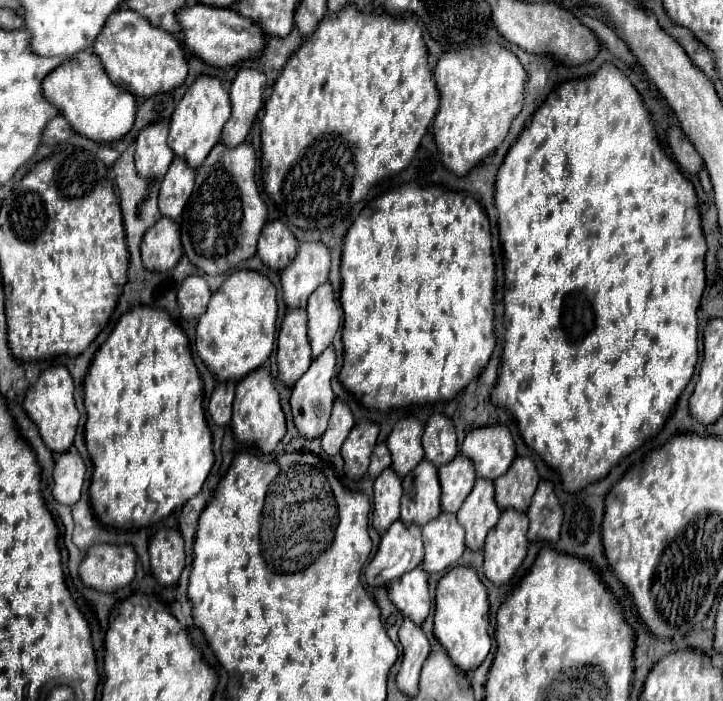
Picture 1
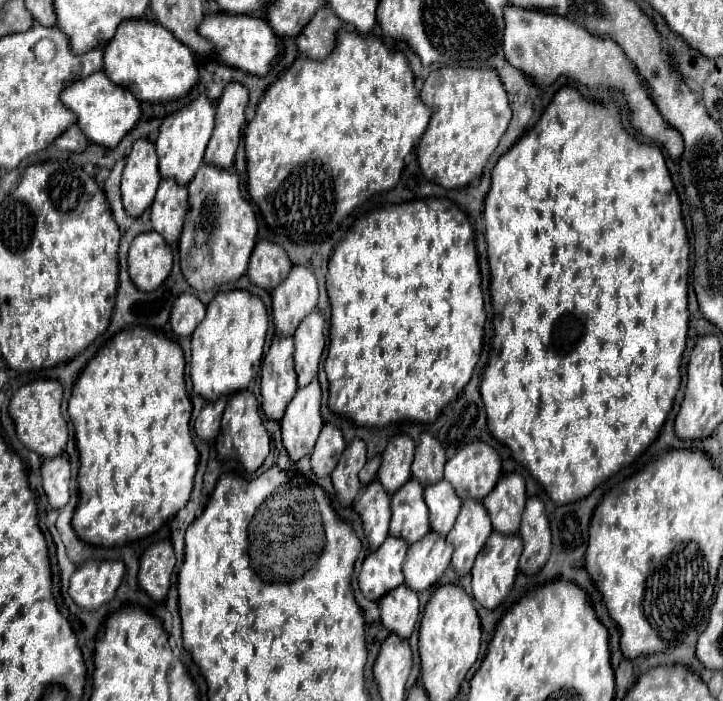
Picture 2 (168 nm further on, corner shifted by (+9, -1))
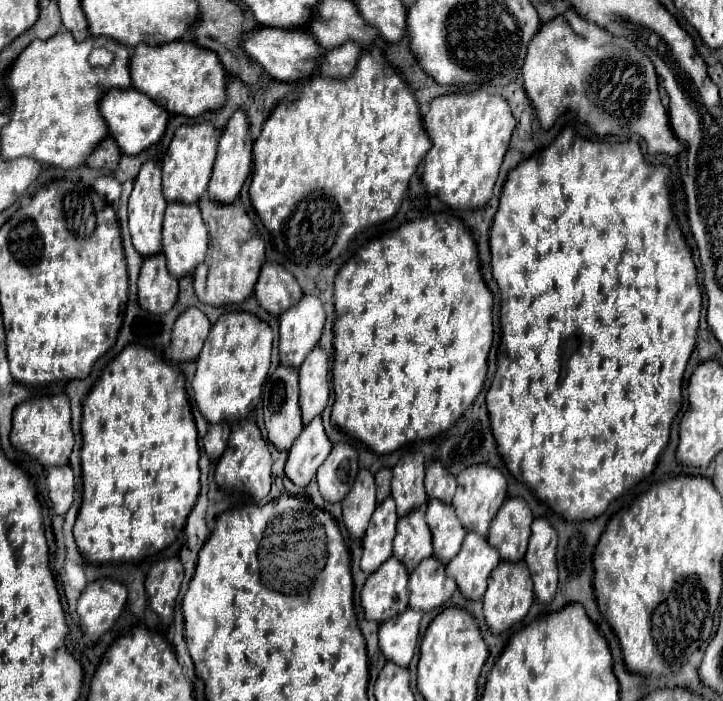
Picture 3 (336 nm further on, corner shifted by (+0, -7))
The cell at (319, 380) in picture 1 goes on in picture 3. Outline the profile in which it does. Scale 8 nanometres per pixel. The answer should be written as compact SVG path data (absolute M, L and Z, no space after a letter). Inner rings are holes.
M315 418L309 426L303 428L301 436L295 440L289 450L289 458L285 464L285 476L297 486L305 488L315 478L317 468L329 456L333 444L329 442L321 418Z

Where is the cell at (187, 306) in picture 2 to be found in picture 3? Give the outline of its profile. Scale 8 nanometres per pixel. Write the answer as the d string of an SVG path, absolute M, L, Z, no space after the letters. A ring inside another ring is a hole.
M187 308L175 322L171 332L171 360L189 362L197 360L203 342L209 334L211 322L199 308Z

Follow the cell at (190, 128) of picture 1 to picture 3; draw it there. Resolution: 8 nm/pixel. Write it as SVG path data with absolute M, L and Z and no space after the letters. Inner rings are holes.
M209 122L185 124L175 130L175 136L163 158L163 196L167 202L197 204L207 194L207 184L217 156L217 130Z

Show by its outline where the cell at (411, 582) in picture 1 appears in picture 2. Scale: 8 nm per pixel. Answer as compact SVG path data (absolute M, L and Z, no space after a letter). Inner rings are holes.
M402 584L390 590L390 594L386 594L384 598L380 598L380 610L384 626L394 634L402 634L402 638L408 638L414 630L420 612L418 596L414 590Z

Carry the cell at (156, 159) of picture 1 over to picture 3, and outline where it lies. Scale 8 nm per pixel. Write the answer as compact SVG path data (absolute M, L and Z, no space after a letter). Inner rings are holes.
M147 160L141 166L141 172L135 180L131 198L129 198L129 230L131 230L131 240L135 250L143 256L155 256L161 254L161 222L163 222L163 214L165 214L167 202L161 194L161 166L153 160Z

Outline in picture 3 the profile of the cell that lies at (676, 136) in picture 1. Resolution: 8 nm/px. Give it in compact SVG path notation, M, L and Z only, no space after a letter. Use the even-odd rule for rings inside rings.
M567 10L535 34L527 48L523 80L525 92L545 130L561 114L573 112L597 136L629 138L637 132L647 142L649 154L675 156L683 148L671 132L653 62L631 40L609 34L575 10Z

